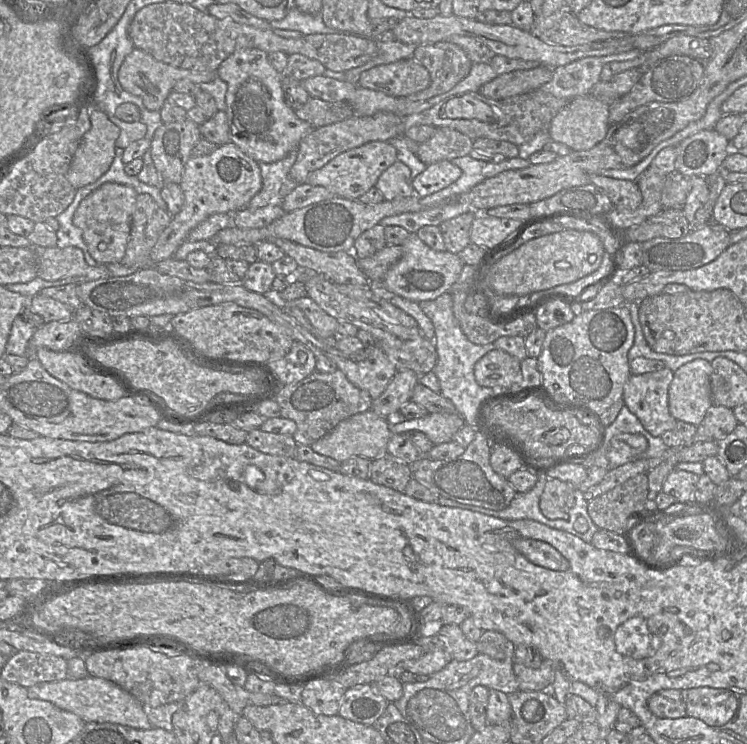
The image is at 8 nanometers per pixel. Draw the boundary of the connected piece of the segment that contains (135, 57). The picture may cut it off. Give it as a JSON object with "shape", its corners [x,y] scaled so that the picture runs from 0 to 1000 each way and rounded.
{"shape":[[[178,65],[170,74],[158,97],[162,117],[174,126],[187,130],[193,142],[201,149],[214,149],[237,109],[248,106],[266,114],[282,110],[290,103],[289,95],[258,97],[232,90],[207,81],[202,74],[183,65]]]}

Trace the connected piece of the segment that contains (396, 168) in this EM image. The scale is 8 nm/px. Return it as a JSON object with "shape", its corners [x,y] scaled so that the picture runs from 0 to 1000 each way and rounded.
{"shape":[[[531,215],[510,234],[502,253],[523,270],[556,262],[552,243],[549,226]]]}

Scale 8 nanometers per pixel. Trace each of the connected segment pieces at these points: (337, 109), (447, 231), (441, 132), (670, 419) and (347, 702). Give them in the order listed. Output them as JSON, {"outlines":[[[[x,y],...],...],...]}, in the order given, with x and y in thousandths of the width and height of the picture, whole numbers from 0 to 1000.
{"outlines":[[[[415,130],[404,144],[395,148],[395,153],[400,160],[412,164],[419,172],[427,172],[463,161],[474,155],[474,149],[466,137],[440,137]]],[[[629,282],[588,302],[597,337],[614,341],[629,324],[629,308],[637,293],[637,284]]],[[[584,171],[582,180],[561,194],[558,211],[572,223],[592,215],[605,215],[628,208],[633,200],[633,188],[614,176]]],[[[889,493],[877,500],[843,504],[835,524],[835,544],[876,587],[905,577],[906,565],[896,551],[896,519],[902,500]]],[[[498,919],[477,921],[462,927],[452,961],[473,970],[498,976],[521,945]]]]}

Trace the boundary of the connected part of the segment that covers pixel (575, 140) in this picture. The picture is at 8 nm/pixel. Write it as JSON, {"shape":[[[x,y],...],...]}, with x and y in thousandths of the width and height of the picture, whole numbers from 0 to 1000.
{"shape":[[[787,126],[763,136],[739,160],[736,185],[766,203],[783,203],[803,192],[815,171],[817,142]]]}

